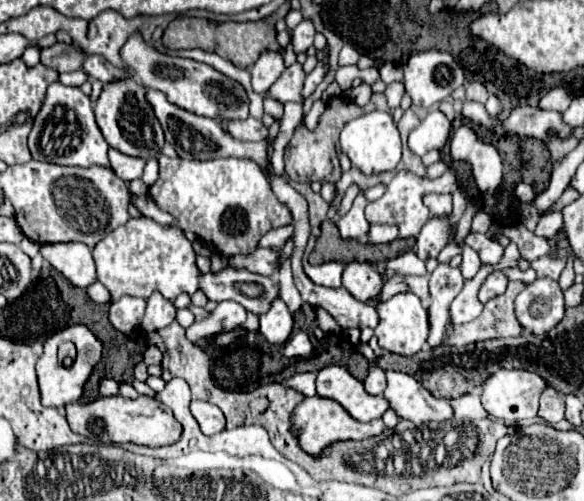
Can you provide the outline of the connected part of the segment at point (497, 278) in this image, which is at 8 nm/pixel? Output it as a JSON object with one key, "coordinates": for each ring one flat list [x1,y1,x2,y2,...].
{"coordinates":[[495,271,487,275,487,279,483,281,479,289,479,301,487,303,491,297,497,297,499,293,503,293,503,289,507,289,507,277,503,275,503,271]]}

